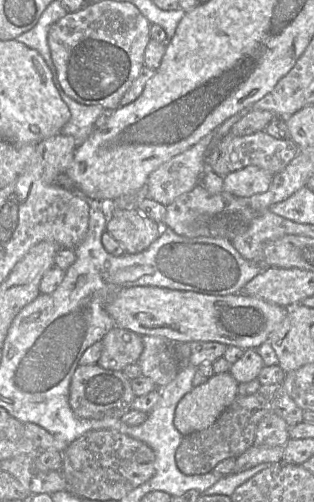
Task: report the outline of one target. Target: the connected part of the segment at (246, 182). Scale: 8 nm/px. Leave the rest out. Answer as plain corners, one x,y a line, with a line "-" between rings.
247,166
224,176
223,190
239,197
250,197
266,192
273,174
257,166

